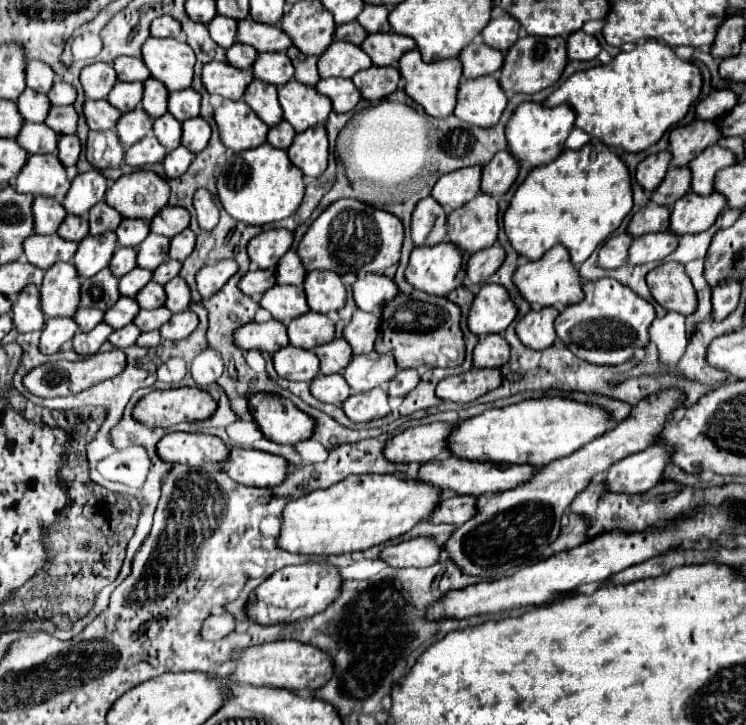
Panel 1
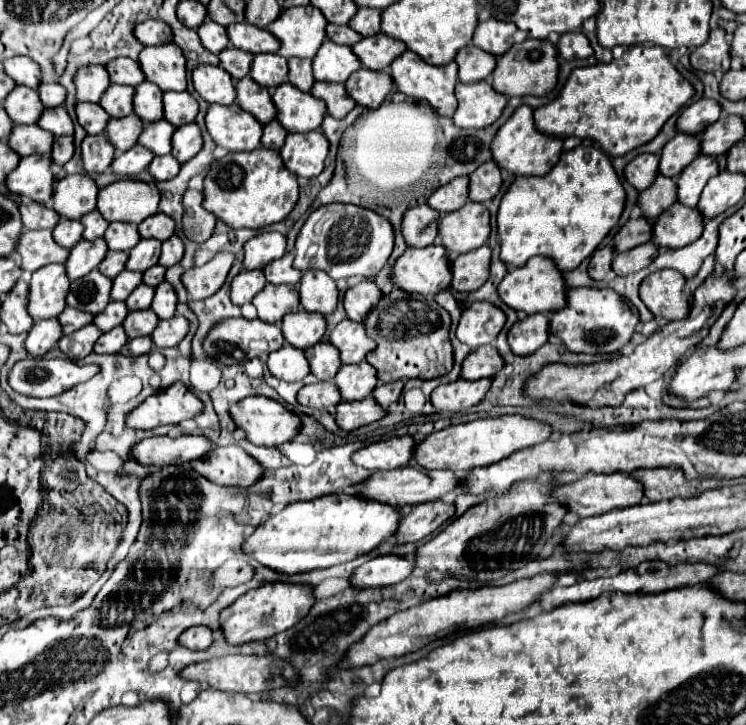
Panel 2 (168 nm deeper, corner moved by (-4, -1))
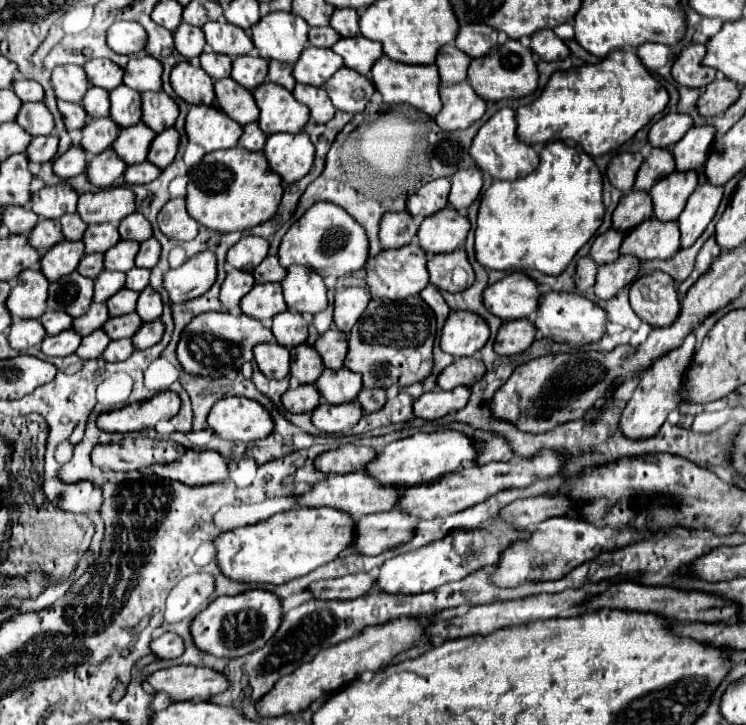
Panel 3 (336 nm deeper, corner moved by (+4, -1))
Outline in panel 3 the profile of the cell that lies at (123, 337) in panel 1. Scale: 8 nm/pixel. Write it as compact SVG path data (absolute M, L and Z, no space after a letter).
M94 330L94 332L88 334L86 338L82 338L82 344L78 346L76 354L78 354L80 358L84 358L84 360L88 360L88 358L98 358L98 356L102 356L104 348L108 346L108 342L110 342L110 338L106 336L104 330Z

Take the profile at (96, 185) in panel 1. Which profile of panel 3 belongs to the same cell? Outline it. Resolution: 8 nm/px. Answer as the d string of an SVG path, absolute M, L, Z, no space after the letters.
M56 184L56 186L44 186L42 190L32 194L32 210L40 218L58 220L64 214L76 212L78 194L68 184Z

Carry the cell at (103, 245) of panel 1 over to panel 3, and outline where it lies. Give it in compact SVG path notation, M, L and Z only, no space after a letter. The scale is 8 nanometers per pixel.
M60 240L54 244L54 248L46 250L42 256L40 270L48 278L48 282L58 280L64 274L70 274L76 270L84 256L84 244L82 242L68 242Z

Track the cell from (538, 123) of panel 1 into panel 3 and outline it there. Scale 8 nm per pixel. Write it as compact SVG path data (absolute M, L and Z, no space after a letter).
M512 108L498 110L488 122L482 124L482 128L474 136L474 144L470 144L470 156L476 166L484 174L490 174L494 180L518 180L534 172L534 168L538 166L538 154L532 150L532 146L522 144L516 138L516 120Z

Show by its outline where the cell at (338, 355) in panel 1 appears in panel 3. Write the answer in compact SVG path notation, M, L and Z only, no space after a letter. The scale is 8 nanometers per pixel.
M298 344L290 350L290 358L290 376L296 378L300 384L314 384L324 370L324 364L314 346Z

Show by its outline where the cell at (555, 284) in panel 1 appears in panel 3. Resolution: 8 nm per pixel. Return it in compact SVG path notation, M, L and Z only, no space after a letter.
M512 272L496 284L490 284L482 294L482 302L486 310L500 320L518 320L528 318L528 314L538 308L538 296L532 278L524 272Z

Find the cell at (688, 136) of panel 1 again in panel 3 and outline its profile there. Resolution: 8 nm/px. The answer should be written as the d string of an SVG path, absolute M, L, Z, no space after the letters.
M652 148L650 156L642 162L642 168L638 170L634 190L648 192L658 180L662 180L662 176L668 176L670 172L674 172L674 156L670 154L670 150Z

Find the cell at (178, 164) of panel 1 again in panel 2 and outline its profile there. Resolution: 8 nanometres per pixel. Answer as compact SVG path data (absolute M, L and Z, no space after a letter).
M168 154L168 156L156 156L154 160L152 160L152 164L150 164L150 174L158 180L158 182L162 182L162 180L170 180L170 178L174 178L178 172L180 172L180 162L178 160L174 160L174 156L172 154Z

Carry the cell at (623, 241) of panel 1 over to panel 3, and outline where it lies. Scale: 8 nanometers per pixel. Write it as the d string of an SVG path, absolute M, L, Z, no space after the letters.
M590 256L580 258L576 264L576 274L574 274L574 284L580 292L588 290L590 286L594 286L594 278L596 278L596 270L598 266L594 264L594 260Z

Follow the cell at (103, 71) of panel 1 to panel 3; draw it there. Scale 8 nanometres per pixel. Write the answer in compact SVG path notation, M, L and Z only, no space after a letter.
M74 64L54 68L50 82L54 86L56 98L66 100L66 102L82 102L82 96L88 90L88 80L86 80L84 68L74 66Z

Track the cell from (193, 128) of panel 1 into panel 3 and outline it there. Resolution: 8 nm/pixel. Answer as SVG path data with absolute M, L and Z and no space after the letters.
M168 128L166 132L160 132L152 144L150 144L150 152L148 152L148 162L152 162L154 166L158 166L160 170L164 170L166 166L172 164L176 152L178 152L178 132L174 128Z

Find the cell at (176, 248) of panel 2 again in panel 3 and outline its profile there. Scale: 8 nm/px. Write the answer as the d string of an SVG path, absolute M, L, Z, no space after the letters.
M152 238L152 240L144 240L140 242L140 250L136 254L136 266L138 268L154 268L156 262L158 262L158 256L160 256L160 244Z

